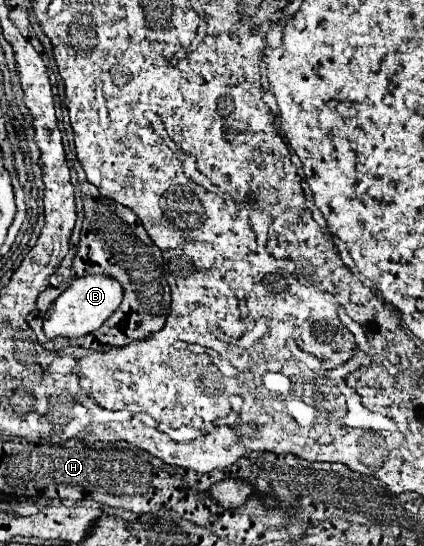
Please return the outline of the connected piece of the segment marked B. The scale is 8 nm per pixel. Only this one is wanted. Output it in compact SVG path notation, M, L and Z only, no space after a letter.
M89 274L83 278L73 278L71 286L47 310L43 320L43 330L49 340L59 336L67 338L83 336L87 332L97 330L119 308L121 300L123 300L123 286L113 276Z

